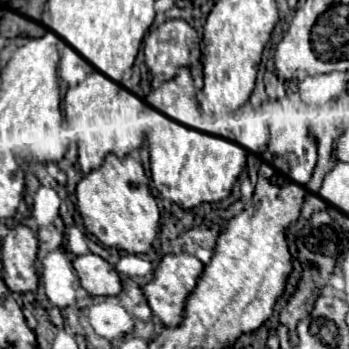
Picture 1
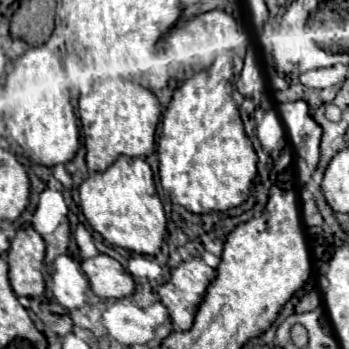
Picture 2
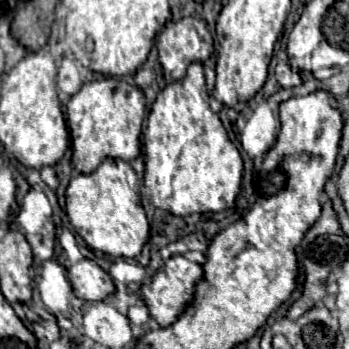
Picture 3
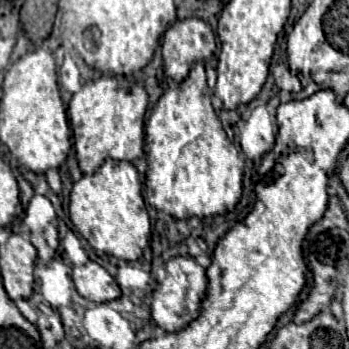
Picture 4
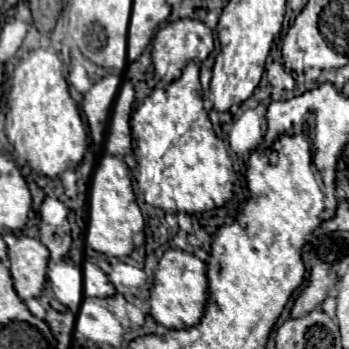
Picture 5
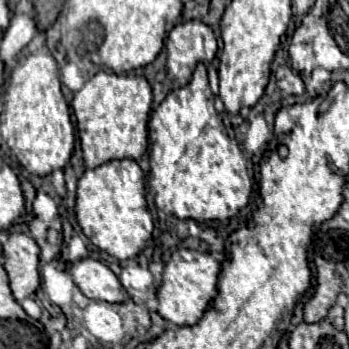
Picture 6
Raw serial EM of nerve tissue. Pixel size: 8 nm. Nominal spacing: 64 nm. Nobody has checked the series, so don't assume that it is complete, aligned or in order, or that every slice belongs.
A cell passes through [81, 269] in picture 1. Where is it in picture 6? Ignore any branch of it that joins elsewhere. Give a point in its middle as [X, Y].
[95, 280]

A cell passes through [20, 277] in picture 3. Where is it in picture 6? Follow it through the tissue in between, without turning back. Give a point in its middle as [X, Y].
[22, 257]

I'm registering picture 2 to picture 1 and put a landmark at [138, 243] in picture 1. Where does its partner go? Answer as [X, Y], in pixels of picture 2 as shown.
[144, 244]

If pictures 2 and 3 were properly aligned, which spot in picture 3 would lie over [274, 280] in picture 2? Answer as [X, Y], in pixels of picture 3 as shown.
[256, 285]

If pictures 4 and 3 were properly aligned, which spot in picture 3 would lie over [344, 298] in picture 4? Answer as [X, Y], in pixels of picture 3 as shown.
[339, 297]

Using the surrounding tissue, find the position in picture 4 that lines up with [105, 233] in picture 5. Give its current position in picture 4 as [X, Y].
[116, 236]

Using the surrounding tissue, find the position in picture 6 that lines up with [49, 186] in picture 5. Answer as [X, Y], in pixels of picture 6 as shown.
[38, 183]

